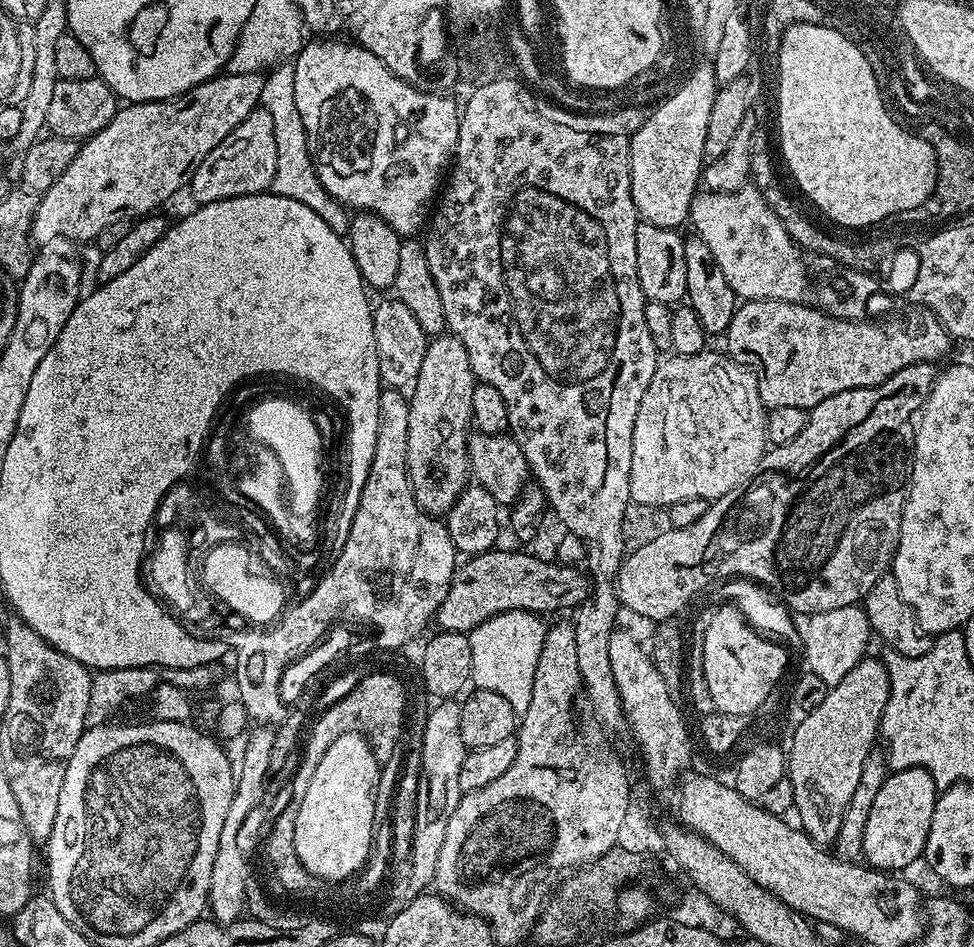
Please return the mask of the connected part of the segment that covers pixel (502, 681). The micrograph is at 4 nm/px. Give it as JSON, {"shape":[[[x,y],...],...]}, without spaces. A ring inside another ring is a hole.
{"shape":[[[503,612],[479,624],[467,633],[472,651],[471,683],[482,690],[494,690],[506,698],[518,714],[530,706],[530,690],[534,690],[534,669],[538,667],[538,654],[542,650],[546,624],[534,612]]]}

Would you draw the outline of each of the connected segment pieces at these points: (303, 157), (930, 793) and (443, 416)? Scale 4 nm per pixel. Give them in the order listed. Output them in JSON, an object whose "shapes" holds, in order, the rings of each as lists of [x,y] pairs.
{"shapes":[[[[281,62],[264,76],[264,85],[260,95],[259,107],[265,108],[274,118],[274,143],[278,146],[278,167],[274,170],[271,191],[282,198],[294,198],[294,202],[302,202],[302,206],[310,206],[330,230],[339,236],[347,237],[349,209],[337,200],[322,186],[318,174],[314,170],[314,162],[308,145],[308,135],[302,126],[302,114],[298,114],[298,102],[294,98],[294,70],[292,64]]],[[[907,768],[889,774],[874,798],[874,806],[870,806],[870,818],[866,818],[863,859],[871,867],[893,874],[919,861],[930,834],[930,818],[934,818],[937,795],[934,778],[925,768]]],[[[445,334],[427,341],[421,370],[418,371],[408,401],[410,430],[406,433],[406,470],[418,506],[430,516],[440,518],[447,514],[470,483],[468,438],[473,427],[472,399],[477,382],[470,366],[470,354],[466,354],[466,346],[462,346],[457,336]]]]}

